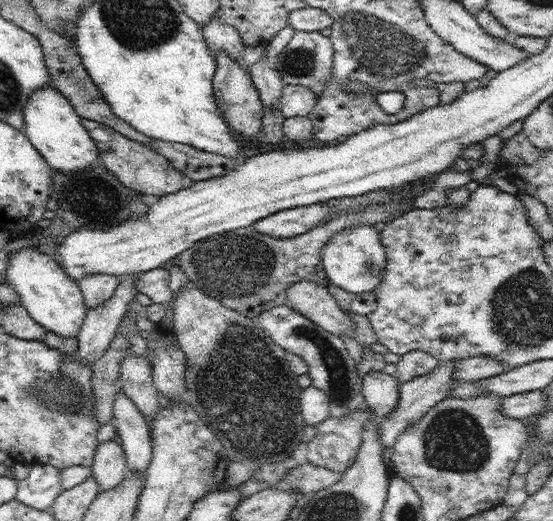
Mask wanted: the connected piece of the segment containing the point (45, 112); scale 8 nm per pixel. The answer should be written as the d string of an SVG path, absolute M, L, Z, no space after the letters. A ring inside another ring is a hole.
M51 85L37 89L38 92L32 92L32 96L28 98L24 109L24 131L49 166L60 172L72 172L72 170L90 166L98 161L100 159L99 148L84 128L81 116L78 116L68 98Z

